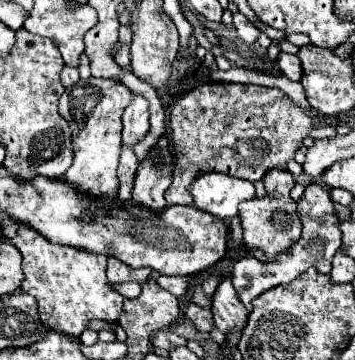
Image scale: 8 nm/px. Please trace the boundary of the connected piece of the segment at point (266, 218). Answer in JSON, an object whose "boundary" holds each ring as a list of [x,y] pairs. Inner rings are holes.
{"boundary":[[[273,168],[269,170],[269,174],[263,176],[263,186],[265,186],[265,196],[261,198],[255,196],[239,204],[239,218],[241,218],[245,246],[263,250],[271,260],[275,258],[275,254],[279,254],[279,250],[287,250],[291,242],[299,240],[299,216],[295,214],[297,202],[289,196],[291,188],[295,186],[295,178],[283,168]]]}

